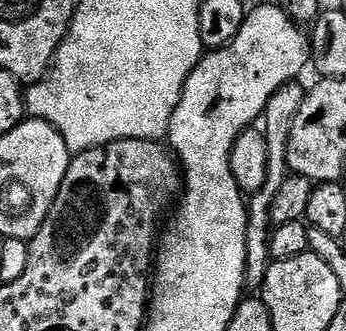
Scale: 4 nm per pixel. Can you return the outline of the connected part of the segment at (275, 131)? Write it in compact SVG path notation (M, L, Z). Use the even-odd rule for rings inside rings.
M292 81L277 89L264 109L261 116L261 130L265 137L265 145L269 153L269 173L265 177L263 190L250 196L247 206L248 227L245 233L245 265L247 266L246 286L248 288L259 287L267 279L267 266L273 263L271 258L271 206L273 205L273 193L281 181L285 181L289 174L287 166L287 150L289 149L289 137L293 133L293 121L297 121L297 113L301 113L305 87L302 82ZM263 123L263 124L262 124Z

